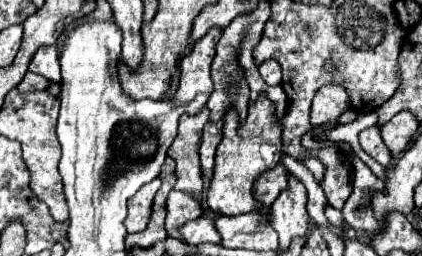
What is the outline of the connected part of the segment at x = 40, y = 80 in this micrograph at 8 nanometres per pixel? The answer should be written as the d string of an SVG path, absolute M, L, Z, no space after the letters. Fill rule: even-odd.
M26 73L24 79L20 81L18 89L20 91L44 91L48 87L50 81L46 81L46 77L42 75L34 75L34 73Z

